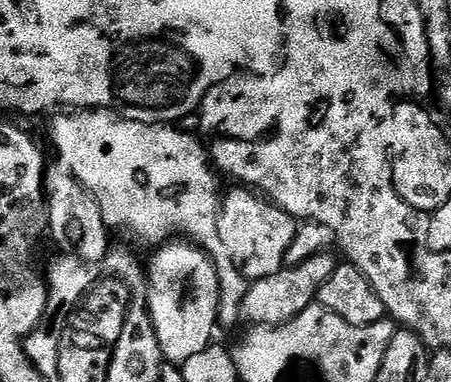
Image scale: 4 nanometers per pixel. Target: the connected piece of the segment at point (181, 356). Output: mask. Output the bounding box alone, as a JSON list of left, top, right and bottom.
[145,240,219,364]

